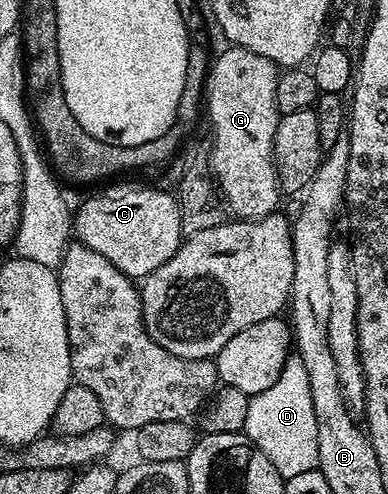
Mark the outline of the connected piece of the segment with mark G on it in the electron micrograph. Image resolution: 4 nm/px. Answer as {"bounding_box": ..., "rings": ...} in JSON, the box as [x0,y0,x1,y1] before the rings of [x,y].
{"bounding_box":[206,46,282,220],"rings":[[[235,46],[216,56],[207,69],[206,120],[208,116],[212,123],[210,172],[219,195],[224,195],[227,211],[242,220],[273,215],[282,199],[272,161],[274,130],[278,130],[281,118],[276,109],[277,75],[278,66],[270,58]]]}

